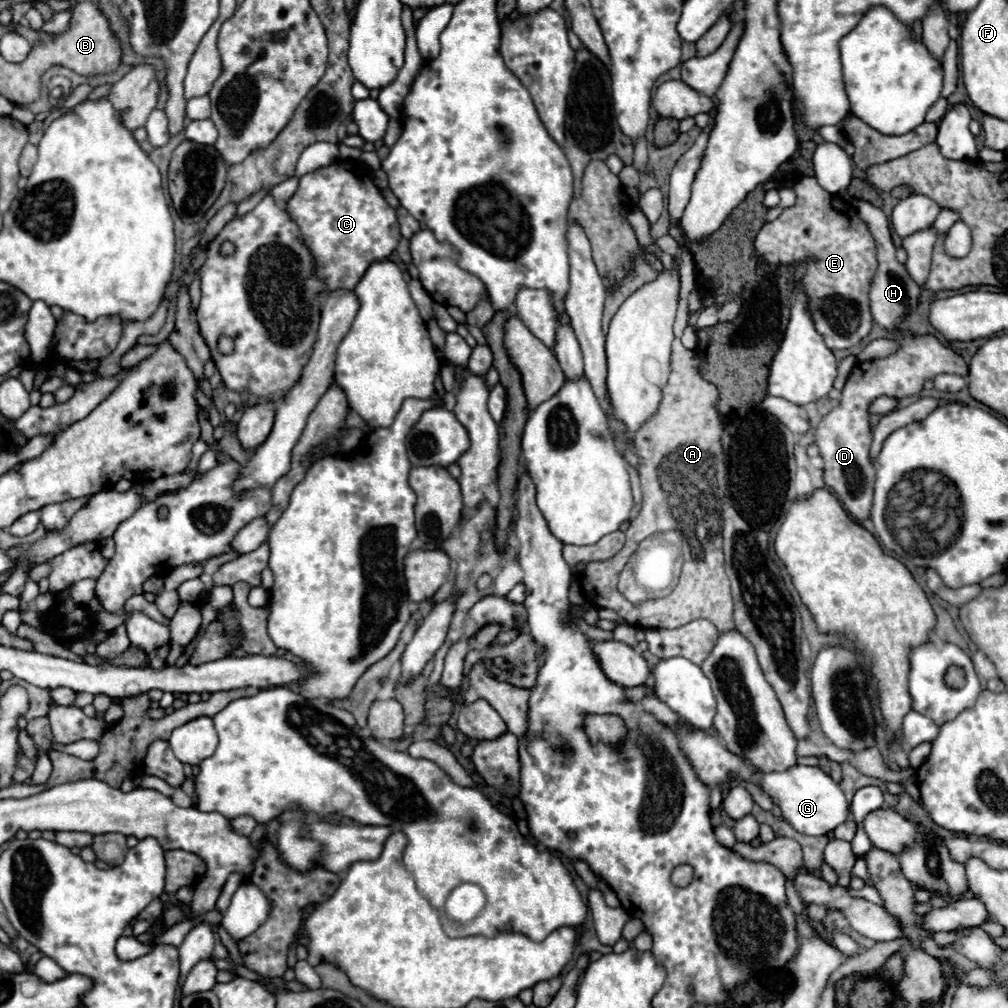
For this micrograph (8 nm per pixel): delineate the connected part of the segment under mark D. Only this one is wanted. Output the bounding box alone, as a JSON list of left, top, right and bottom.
[816,337,968,521]

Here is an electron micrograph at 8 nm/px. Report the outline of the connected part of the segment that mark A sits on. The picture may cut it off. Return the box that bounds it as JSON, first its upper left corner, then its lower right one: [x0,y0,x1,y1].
[580,335,734,631]

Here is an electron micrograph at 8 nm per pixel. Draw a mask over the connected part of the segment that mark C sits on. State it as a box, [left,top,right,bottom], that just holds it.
[286,161,402,291]

